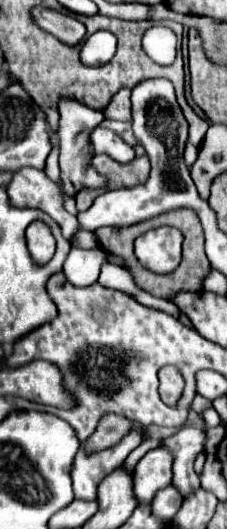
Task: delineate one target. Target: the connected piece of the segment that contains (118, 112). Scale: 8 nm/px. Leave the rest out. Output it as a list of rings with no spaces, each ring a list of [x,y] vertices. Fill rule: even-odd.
[[[120,89],[108,107],[104,109],[106,119],[116,119],[116,121],[128,121],[130,119],[130,89]]]

